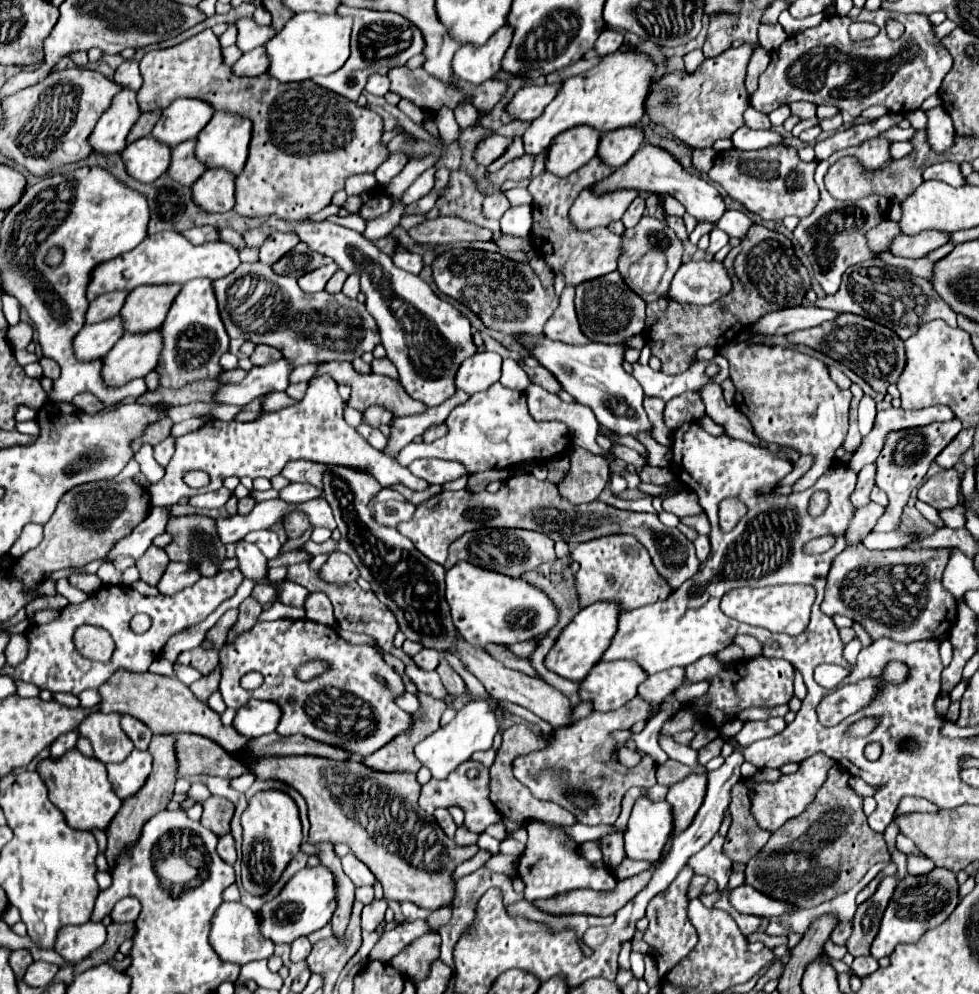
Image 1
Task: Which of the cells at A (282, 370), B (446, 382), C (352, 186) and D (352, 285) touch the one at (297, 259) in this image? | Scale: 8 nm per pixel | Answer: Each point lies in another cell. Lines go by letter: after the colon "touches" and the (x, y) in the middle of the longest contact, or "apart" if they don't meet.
A: apart
B: touches (315, 251)
C: apart
D: apart

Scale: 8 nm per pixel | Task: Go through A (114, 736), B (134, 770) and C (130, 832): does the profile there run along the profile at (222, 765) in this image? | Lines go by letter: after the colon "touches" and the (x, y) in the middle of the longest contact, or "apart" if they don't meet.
A: apart
B: apart
C: touches (176, 755)

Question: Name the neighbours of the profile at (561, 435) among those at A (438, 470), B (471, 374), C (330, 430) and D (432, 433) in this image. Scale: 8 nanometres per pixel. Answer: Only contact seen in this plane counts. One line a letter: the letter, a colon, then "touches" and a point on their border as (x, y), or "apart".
A: touches (440, 458)
B: touches (484, 389)
C: touches (399, 463)
D: touches (436, 438)

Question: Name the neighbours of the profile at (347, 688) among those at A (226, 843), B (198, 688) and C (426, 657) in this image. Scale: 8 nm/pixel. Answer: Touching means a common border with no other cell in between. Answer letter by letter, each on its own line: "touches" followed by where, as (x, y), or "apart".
A: apart
B: touches (221, 676)
C: apart

